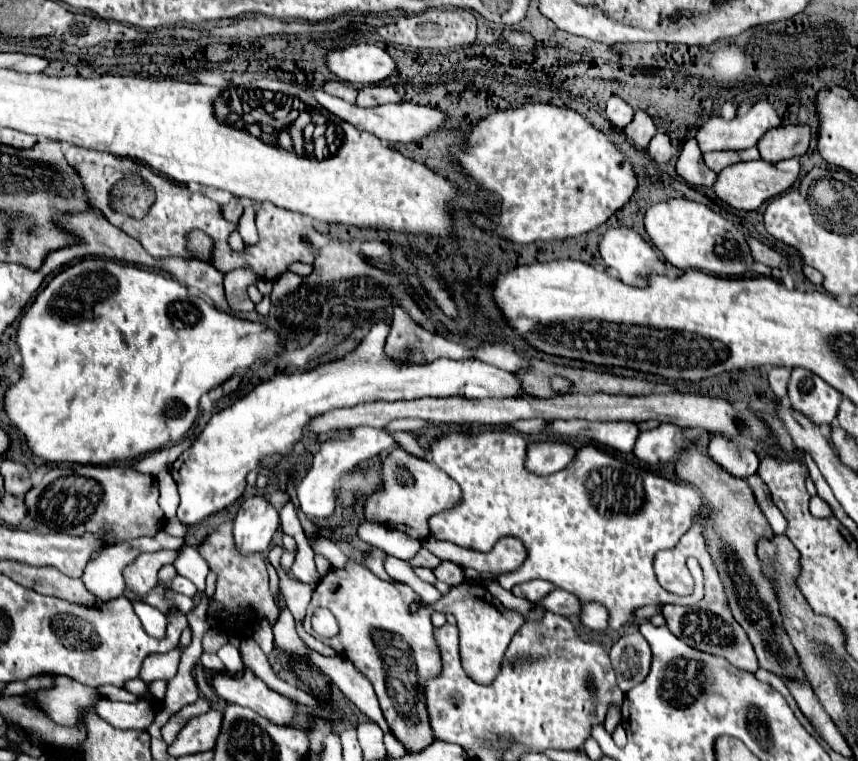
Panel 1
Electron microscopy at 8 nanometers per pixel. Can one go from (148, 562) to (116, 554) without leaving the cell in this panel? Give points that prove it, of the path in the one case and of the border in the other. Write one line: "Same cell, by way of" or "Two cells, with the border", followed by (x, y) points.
Two cells, with the border (126, 586), (123, 569), (130, 565), (130, 562), (135, 561), (141, 553), (155, 553), (155, 551), (162, 551), (163, 549), (173, 550), (182, 548)

